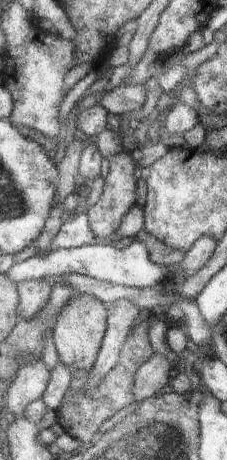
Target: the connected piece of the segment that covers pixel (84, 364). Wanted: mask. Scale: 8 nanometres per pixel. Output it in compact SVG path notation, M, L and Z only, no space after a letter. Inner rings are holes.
M77 294L55 317L51 329L52 341L59 360L72 372L89 370L95 364L106 333L107 311L106 305L96 298L86 294Z

